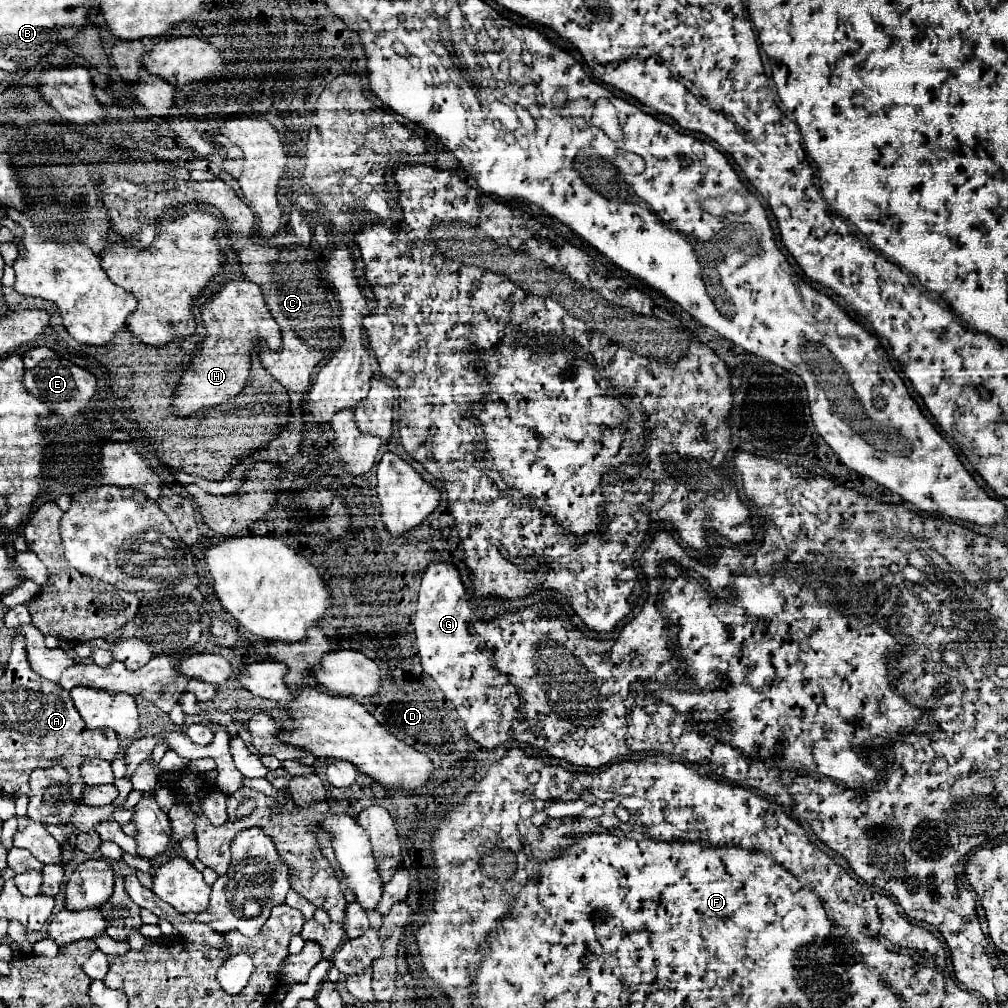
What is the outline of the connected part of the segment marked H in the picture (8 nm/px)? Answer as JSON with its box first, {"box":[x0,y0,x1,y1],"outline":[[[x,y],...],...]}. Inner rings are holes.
{"box":[172,281,282,415],"outline":[[[228,281],[214,299],[202,307],[202,321],[206,325],[206,337],[176,391],[172,403],[176,415],[194,415],[236,397],[248,383],[252,349],[260,347],[262,341],[266,341],[272,351],[282,349],[280,327],[266,307],[262,289],[252,281]]]}

